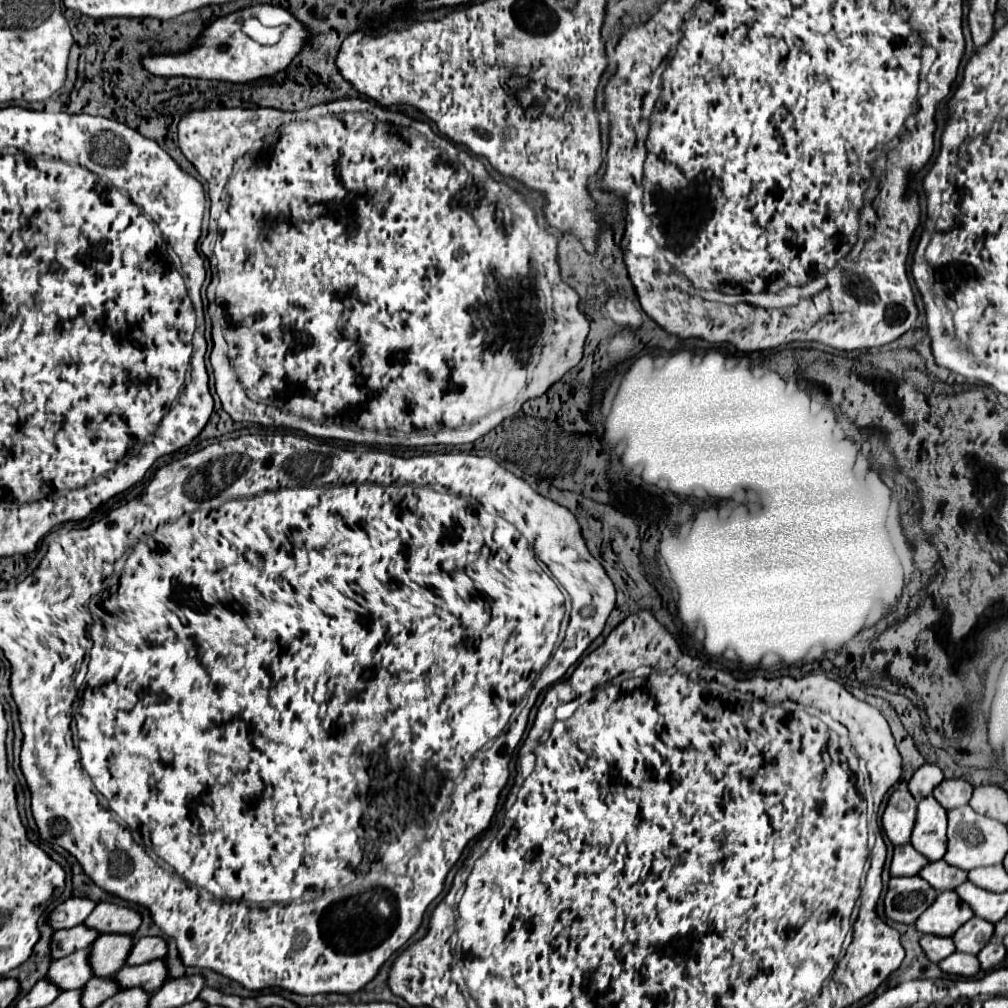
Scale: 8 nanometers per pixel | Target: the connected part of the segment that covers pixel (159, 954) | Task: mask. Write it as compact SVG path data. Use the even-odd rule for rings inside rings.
M142 937L134 943L126 965L142 965L154 959L162 959L166 955L168 943L162 937Z

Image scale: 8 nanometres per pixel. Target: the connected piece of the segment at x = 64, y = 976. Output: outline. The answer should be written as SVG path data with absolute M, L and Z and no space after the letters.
M88 949L52 961L48 971L48 979L56 983L62 991L82 989L86 987L86 981L90 981L92 977L94 977L94 971L90 965Z

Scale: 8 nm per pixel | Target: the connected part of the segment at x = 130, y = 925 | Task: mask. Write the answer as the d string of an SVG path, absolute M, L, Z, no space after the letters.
M98 903L84 923L98 933L134 933L142 923L142 915L132 907Z

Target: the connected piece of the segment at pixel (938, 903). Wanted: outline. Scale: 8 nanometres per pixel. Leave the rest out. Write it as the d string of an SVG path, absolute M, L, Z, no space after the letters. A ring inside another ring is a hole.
M942 891L938 893L934 905L930 905L926 913L922 913L922 917L916 921L916 929L920 933L952 937L972 917L972 909L960 901L954 891Z

